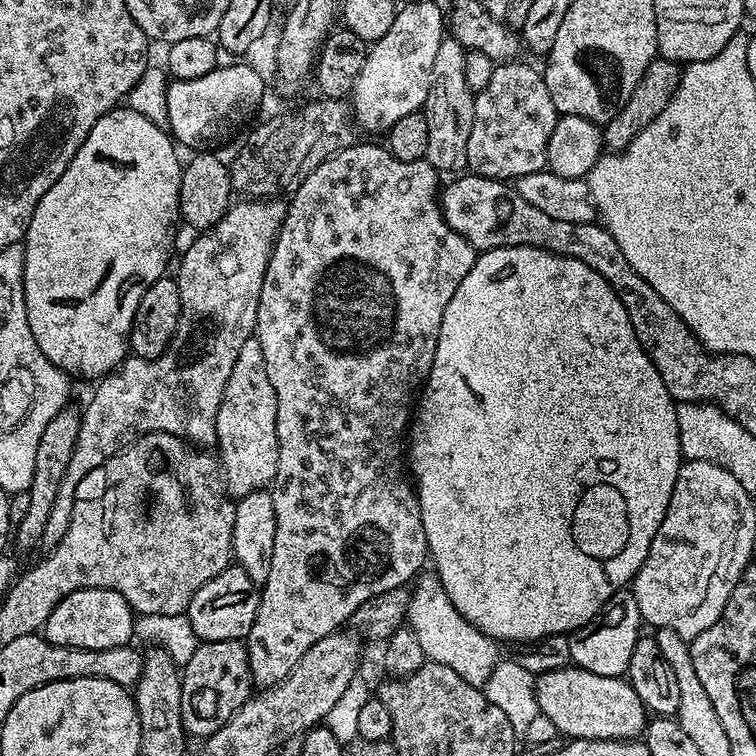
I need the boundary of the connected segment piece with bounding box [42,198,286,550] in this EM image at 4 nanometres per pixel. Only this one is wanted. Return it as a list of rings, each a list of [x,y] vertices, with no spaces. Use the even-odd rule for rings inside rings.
[[[244,198],[241,201],[241,204],[233,203],[214,228],[201,231],[197,235],[200,237],[184,252],[184,261],[174,273],[180,295],[180,317],[168,349],[153,360],[129,355],[115,372],[109,372],[97,383],[100,385],[96,393],[89,398],[88,405],[83,405],[78,446],[74,446],[66,478],[62,478],[62,486],[58,486],[58,498],[54,498],[54,507],[50,509],[50,518],[46,518],[42,541],[45,549],[50,550],[62,542],[62,534],[66,534],[66,526],[70,526],[78,482],[82,482],[90,470],[97,468],[137,436],[145,436],[147,432],[165,432],[187,440],[193,446],[215,445],[218,406],[222,402],[230,370],[234,370],[234,362],[238,359],[238,350],[242,350],[242,342],[253,339],[266,266],[286,211],[285,201],[280,198]]]

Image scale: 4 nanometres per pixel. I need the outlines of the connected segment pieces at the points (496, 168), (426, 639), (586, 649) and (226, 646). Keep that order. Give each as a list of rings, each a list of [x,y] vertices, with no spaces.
[[[497,63],[494,74],[490,74],[490,82],[486,82],[481,92],[475,93],[474,126],[470,130],[470,142],[466,142],[467,169],[473,175],[512,182],[526,174],[543,171],[547,165],[548,143],[550,134],[554,134],[558,113],[550,90],[546,90],[543,71],[520,63]]]
[[[424,570],[415,577],[408,598],[406,624],[418,636],[418,643],[431,663],[450,666],[458,678],[471,684],[483,686],[487,682],[498,661],[497,641],[478,631],[470,622],[466,622],[462,614],[458,614],[458,610],[454,610],[435,571]]]
[[[630,590],[615,592],[589,624],[568,636],[572,664],[582,670],[590,670],[590,674],[623,677],[630,666],[630,654],[634,654],[634,646],[641,635],[638,598],[634,598]]]
[[[239,640],[200,642],[188,664],[182,668],[182,722],[189,737],[207,738],[253,695],[247,647]]]

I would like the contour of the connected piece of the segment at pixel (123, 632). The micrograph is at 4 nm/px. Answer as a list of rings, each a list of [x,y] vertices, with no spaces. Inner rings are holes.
[[[79,588],[58,606],[46,618],[42,629],[44,639],[54,646],[66,646],[67,648],[81,648],[82,650],[110,650],[122,648],[129,643],[128,639],[134,636],[134,613],[132,607],[118,594],[109,588]]]

